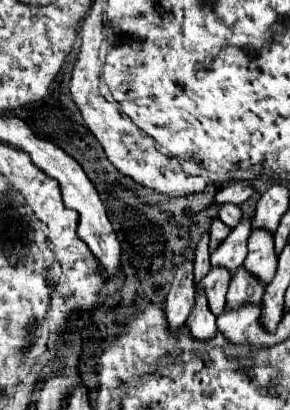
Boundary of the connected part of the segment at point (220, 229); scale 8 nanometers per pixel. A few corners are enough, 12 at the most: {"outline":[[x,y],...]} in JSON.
{"outline":[[216,217],[210,227],[210,251],[214,251],[230,229]]}

